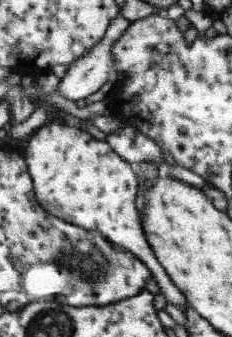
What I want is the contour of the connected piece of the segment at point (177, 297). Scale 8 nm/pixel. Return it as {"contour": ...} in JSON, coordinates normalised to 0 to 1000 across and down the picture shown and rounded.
{"contour":[[[185,368],[112,418],[99,448],[147,528],[147,561],[168,599],[220,623],[220,635],[310,668],[427,682],[466,709],[478,706],[478,718],[586,754],[647,792],[716,890],[789,920],[810,917],[819,899],[806,881],[694,789],[629,703],[612,668],[616,635],[599,614],[603,540],[582,487],[504,457],[461,415],[422,415],[349,380]]]}

